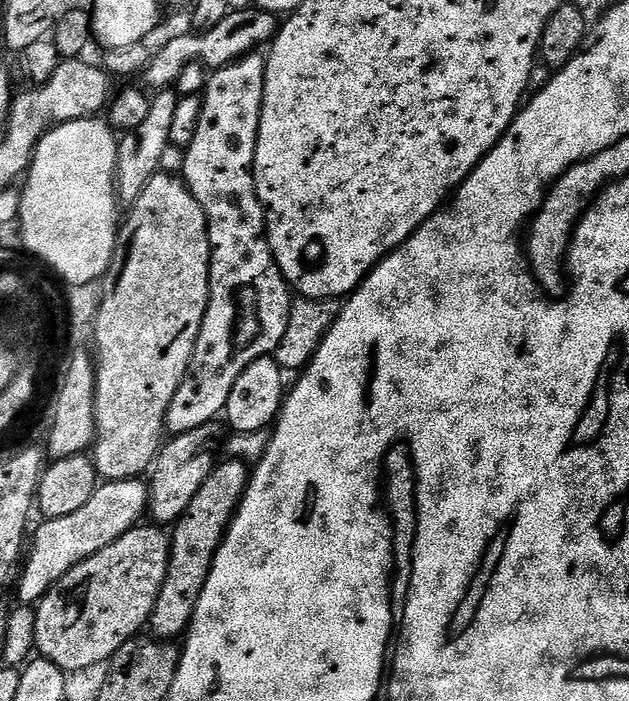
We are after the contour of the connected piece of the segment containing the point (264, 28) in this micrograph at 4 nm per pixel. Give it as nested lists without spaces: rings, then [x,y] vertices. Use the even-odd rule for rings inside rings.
[[[251,10],[252,12],[229,11],[226,18],[218,26],[201,31],[200,36],[176,36],[161,52],[157,51],[152,61],[142,73],[142,79],[152,87],[152,90],[168,90],[173,87],[172,83],[187,70],[188,64],[195,60],[201,60],[209,64],[209,69],[225,68],[235,60],[255,53],[265,46],[271,45],[278,33],[278,20],[271,12]]]

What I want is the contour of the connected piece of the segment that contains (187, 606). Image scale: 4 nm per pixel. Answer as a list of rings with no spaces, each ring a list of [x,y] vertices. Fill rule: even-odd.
[[[228,458],[217,463],[216,469],[202,482],[202,490],[190,498],[190,506],[180,515],[171,533],[172,553],[170,566],[166,574],[166,582],[162,586],[162,594],[158,594],[158,602],[154,602],[154,610],[149,620],[150,630],[157,639],[179,639],[192,623],[198,602],[202,598],[202,590],[206,580],[210,578],[212,563],[224,535],[236,515],[236,507],[248,488],[250,468],[240,458]]]

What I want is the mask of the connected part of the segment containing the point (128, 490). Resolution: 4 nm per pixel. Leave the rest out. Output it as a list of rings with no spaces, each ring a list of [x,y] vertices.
[[[140,478],[109,480],[101,483],[96,492],[90,494],[90,502],[86,502],[86,506],[80,507],[79,510],[74,510],[74,514],[66,514],[66,518],[44,520],[36,532],[36,537],[33,540],[31,537],[30,547],[19,573],[19,603],[24,606],[35,605],[74,566],[98,554],[98,550],[110,546],[110,542],[118,542],[122,534],[137,527],[143,521],[140,519],[148,512],[149,491],[149,485]]]

